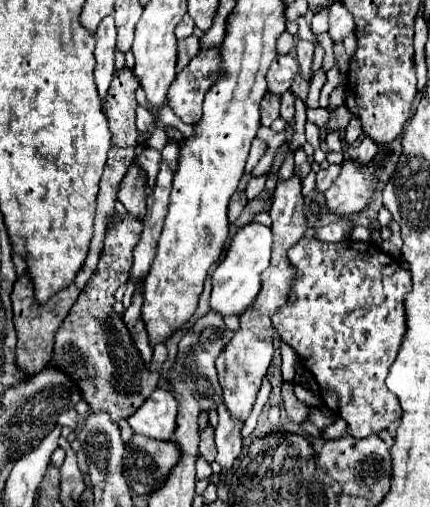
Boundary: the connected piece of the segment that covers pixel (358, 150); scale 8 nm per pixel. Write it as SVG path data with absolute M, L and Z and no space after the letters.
M364 139L358 147L350 147L348 151L350 151L352 159L360 161L360 165L366 165L366 163L370 163L372 157L376 155L376 149L378 149L378 145L376 145L372 139Z

